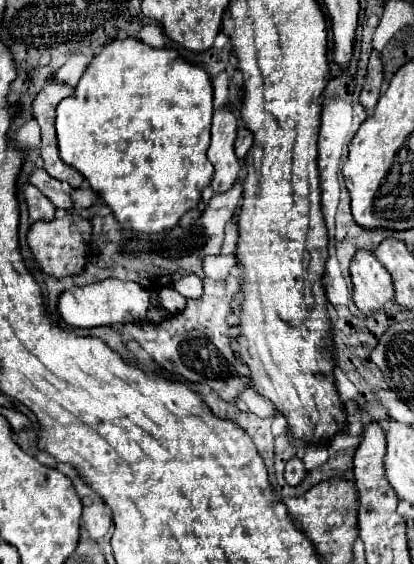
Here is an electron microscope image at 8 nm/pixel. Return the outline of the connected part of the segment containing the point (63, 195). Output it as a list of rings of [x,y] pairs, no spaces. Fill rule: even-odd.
[[[36,169],[32,173],[32,177],[30,177],[30,183],[36,185],[58,209],[64,209],[64,211],[72,211],[74,209],[74,203],[70,199],[72,189],[68,189],[68,185],[64,185],[62,181],[56,181],[54,177],[50,177],[46,171]]]

